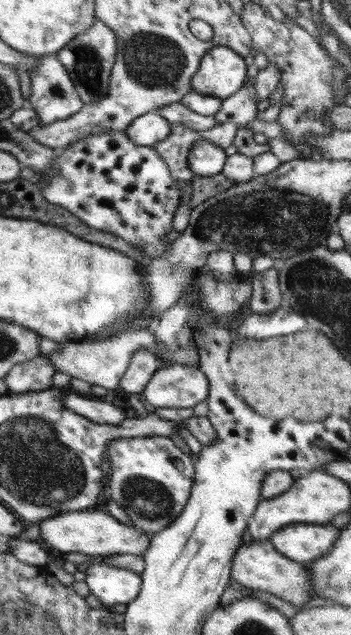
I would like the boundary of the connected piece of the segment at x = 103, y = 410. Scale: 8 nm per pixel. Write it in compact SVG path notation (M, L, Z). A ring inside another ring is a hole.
M65 394L62 395L62 409L67 408L98 424L119 425L126 420L123 408L107 401L87 399L87 395Z

